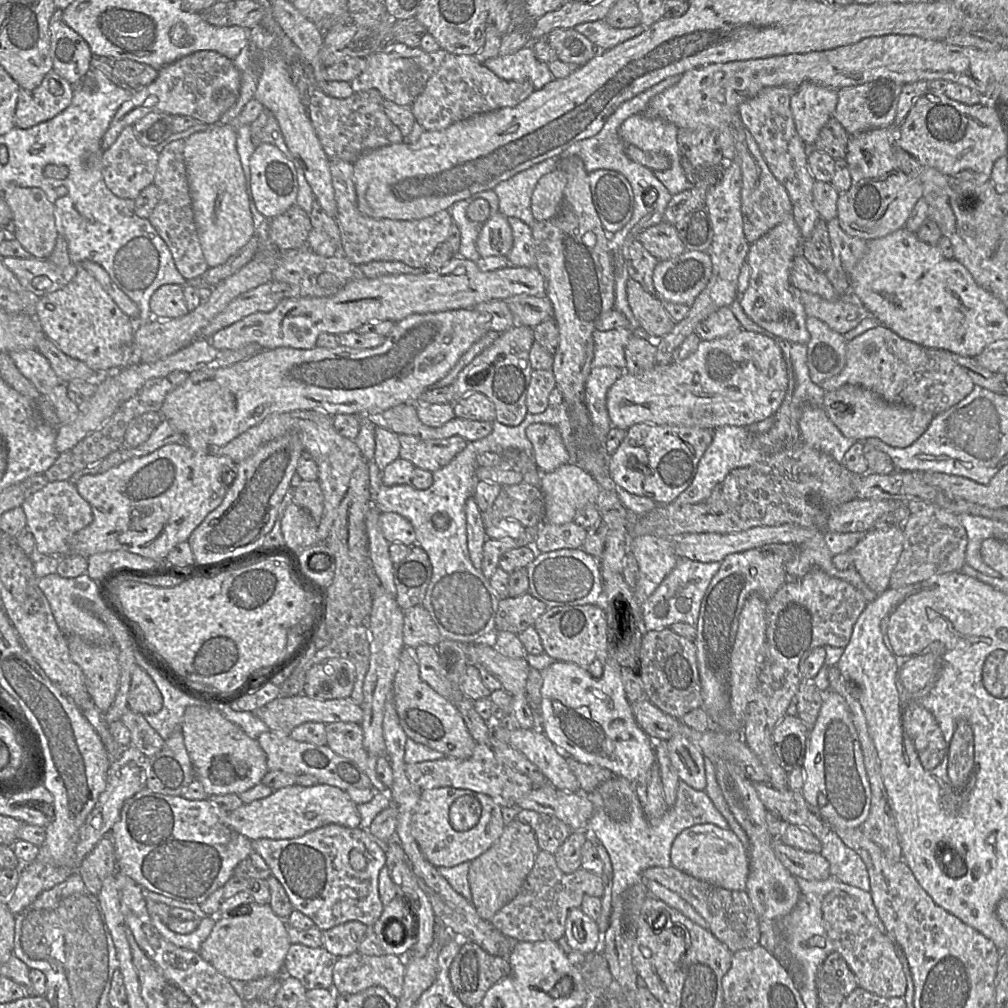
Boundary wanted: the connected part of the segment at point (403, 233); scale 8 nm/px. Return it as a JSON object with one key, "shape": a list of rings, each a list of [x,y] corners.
{"shape":[[[330,160],[330,173],[337,205],[336,222],[341,234],[341,254],[355,265],[372,261],[397,261],[413,268],[424,267],[438,245],[445,242],[453,223],[449,210],[420,220],[376,219],[361,213],[357,205],[353,163]]]}

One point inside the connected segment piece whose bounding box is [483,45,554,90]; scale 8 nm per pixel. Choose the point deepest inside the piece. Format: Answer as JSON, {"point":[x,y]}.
{"point":[522,65]}

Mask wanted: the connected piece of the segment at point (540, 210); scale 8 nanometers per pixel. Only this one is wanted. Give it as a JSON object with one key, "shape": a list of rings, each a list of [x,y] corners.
{"shape":[[[558,169],[539,179],[531,198],[531,210],[536,221],[545,221],[557,215],[566,183],[566,175]]]}

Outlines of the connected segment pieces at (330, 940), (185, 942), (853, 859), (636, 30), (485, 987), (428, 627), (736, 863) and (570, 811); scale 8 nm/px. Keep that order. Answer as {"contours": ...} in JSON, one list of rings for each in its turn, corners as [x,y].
{"contours":[[[[349,921],[322,931],[322,947],[343,957],[358,950],[358,946],[370,927],[361,922]]],[[[144,891],[144,895],[146,900],[165,903],[170,908],[181,908],[191,911],[197,918],[201,919],[199,925],[193,932],[189,934],[177,934],[168,929],[168,927],[162,923],[159,916],[153,912],[151,912],[150,915],[154,927],[166,941],[174,944],[175,946],[199,952],[202,943],[207,939],[213,929],[215,924],[214,920],[210,916],[206,915],[197,904],[183,903],[151,891]]],[[[828,827],[821,843],[820,854],[829,862],[831,876],[864,891],[870,890],[869,876],[863,860],[845,845],[833,829]]],[[[592,21],[577,24],[575,31],[588,38],[598,51],[609,50],[616,45],[636,37],[646,29],[640,23],[632,28],[614,28],[605,21]]],[[[462,941],[449,968],[452,988],[468,1007],[480,1007],[486,992],[511,972],[507,957],[494,956],[471,941]]],[[[423,605],[404,611],[403,642],[405,647],[415,649],[420,645],[436,646],[442,637]]],[[[715,824],[694,825],[683,830],[673,841],[671,865],[699,880],[728,890],[743,891],[749,871],[749,855],[737,835],[731,829],[722,829]]],[[[550,784],[533,788],[515,807],[554,816],[564,822],[572,832],[587,832],[593,814],[593,804],[586,794],[581,791],[564,792]]]]}

